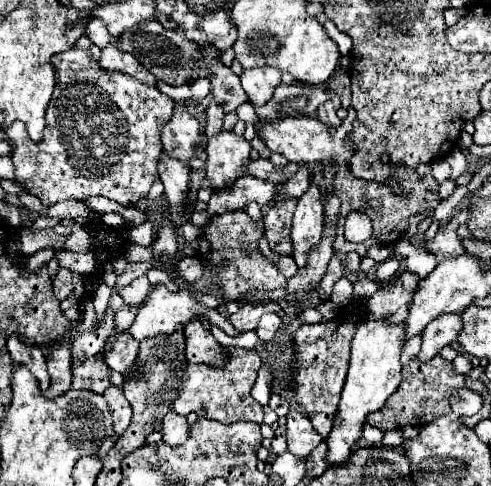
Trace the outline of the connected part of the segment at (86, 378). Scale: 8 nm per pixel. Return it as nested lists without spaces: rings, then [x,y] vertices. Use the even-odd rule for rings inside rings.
[[[99,354],[73,368],[71,382],[73,390],[89,390],[95,394],[103,394],[107,386],[109,386],[109,368],[105,362],[101,362]]]

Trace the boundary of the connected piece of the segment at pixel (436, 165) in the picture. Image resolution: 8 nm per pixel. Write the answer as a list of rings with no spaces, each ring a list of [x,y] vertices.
[[[441,160],[441,162],[433,162],[433,166],[431,166],[433,170],[433,178],[437,180],[437,182],[443,182],[443,180],[447,180],[449,178],[449,174],[451,174],[451,166],[449,166],[448,162],[445,160]]]

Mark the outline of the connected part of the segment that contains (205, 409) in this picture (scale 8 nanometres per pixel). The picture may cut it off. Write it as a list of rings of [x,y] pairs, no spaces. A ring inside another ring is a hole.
[[[231,348],[229,362],[225,368],[211,368],[205,364],[189,364],[183,378],[181,378],[181,392],[173,400],[173,410],[179,416],[187,416],[195,412],[199,418],[217,420],[223,424],[233,424],[239,420],[251,420],[261,424],[263,422],[263,408],[251,398],[251,388],[257,380],[257,372],[261,366],[261,356],[249,348]]]

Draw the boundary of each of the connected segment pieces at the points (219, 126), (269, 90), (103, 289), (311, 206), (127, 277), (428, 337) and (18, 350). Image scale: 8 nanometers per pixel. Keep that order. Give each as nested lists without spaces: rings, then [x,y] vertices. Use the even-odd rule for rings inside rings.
[[[215,102],[207,106],[207,130],[205,130],[207,136],[219,134],[223,130],[223,116],[225,112],[221,112],[221,108]]]
[[[269,66],[249,68],[249,70],[243,70],[241,74],[243,90],[249,96],[249,102],[255,106],[263,106],[265,102],[269,102],[279,82],[281,82],[281,70],[269,68]]]
[[[102,283],[93,294],[93,304],[98,321],[102,320],[102,317],[107,309],[107,304],[111,295],[111,291],[108,291],[108,286]]]
[[[309,186],[309,190],[299,198],[295,214],[293,214],[293,260],[299,268],[307,264],[309,250],[321,242],[323,232],[323,202],[319,186]]]
[[[129,262],[129,264],[125,266],[125,270],[117,276],[115,286],[127,286],[127,284],[129,284],[131,280],[135,280],[137,276],[147,274],[149,268],[151,268],[151,262],[141,262],[141,264],[133,264],[133,262]]]
[[[441,314],[423,332],[421,352],[417,356],[419,362],[429,362],[431,358],[435,358],[441,352],[441,348],[457,340],[459,332],[461,332],[461,318],[457,314]]]
[[[11,336],[7,340],[7,348],[9,348],[11,358],[17,364],[23,364],[33,376],[37,376],[37,384],[41,386],[41,390],[47,390],[49,384],[51,384],[51,380],[49,380],[49,374],[47,374],[45,356],[39,350],[39,346],[27,346],[17,336]]]

